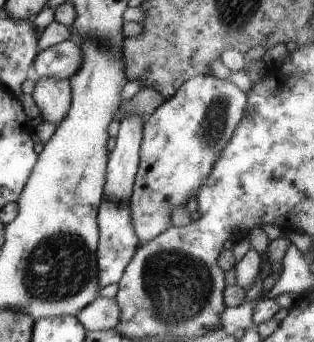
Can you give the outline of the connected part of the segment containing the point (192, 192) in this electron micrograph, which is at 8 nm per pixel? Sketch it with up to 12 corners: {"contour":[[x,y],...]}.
{"contour":[[188,78],[145,116],[128,207],[140,244],[172,226],[246,95]]}

